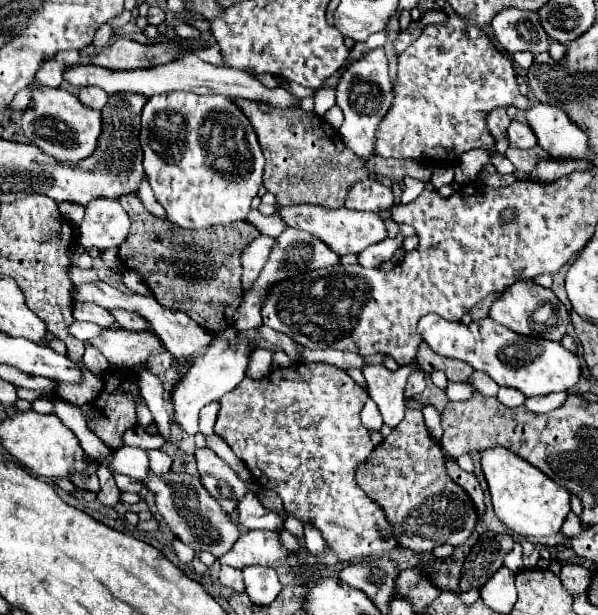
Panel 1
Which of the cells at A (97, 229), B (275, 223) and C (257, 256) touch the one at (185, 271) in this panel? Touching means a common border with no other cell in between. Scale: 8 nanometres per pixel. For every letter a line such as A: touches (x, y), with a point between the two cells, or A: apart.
A: touches (129, 220)
B: touches (254, 225)
C: touches (241, 263)

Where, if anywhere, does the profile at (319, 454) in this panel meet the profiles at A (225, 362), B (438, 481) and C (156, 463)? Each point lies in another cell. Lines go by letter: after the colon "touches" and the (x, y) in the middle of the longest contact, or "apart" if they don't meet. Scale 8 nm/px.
A: touches (232, 390)
B: touches (374, 499)
C: apart

